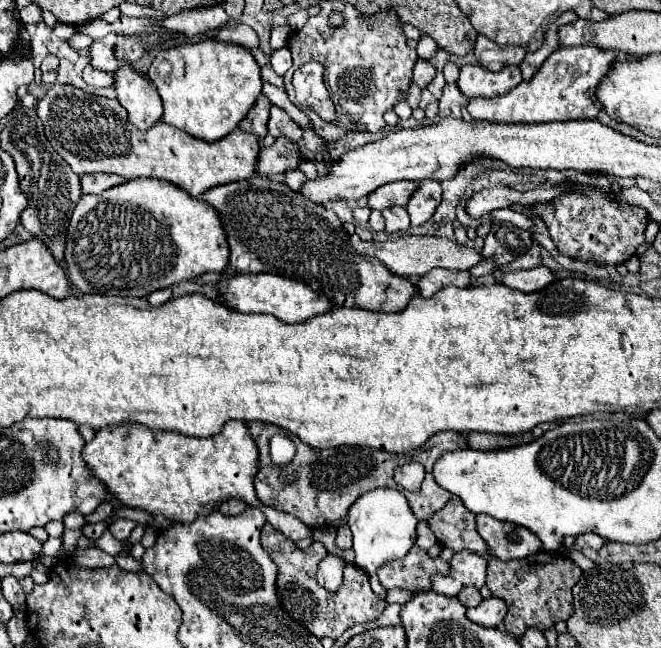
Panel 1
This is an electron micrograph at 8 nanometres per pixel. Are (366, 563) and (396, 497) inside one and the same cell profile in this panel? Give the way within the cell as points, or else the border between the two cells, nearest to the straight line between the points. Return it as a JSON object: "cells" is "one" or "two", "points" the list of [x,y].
{"cells":"one","points":[[382,528]]}

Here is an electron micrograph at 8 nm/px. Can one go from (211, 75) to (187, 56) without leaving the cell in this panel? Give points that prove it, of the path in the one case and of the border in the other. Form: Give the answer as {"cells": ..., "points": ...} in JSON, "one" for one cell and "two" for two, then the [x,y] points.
{"cells":"one","points":[[202,74]]}

